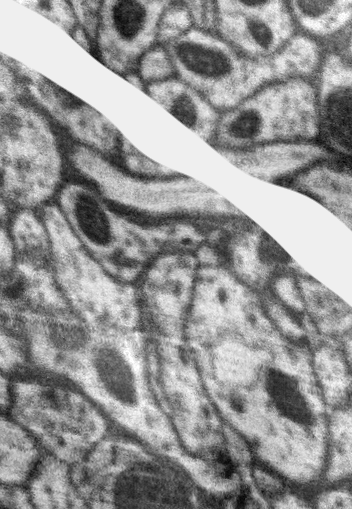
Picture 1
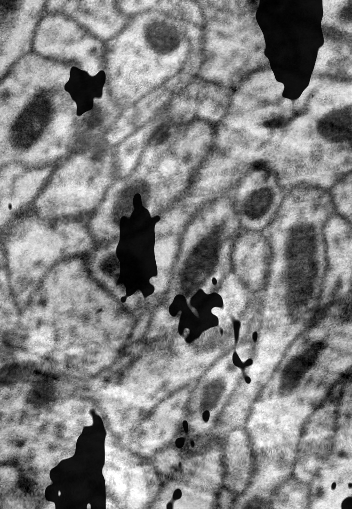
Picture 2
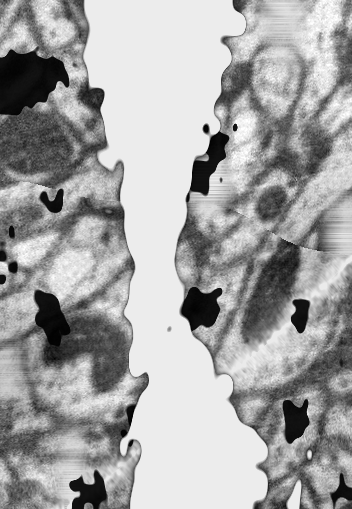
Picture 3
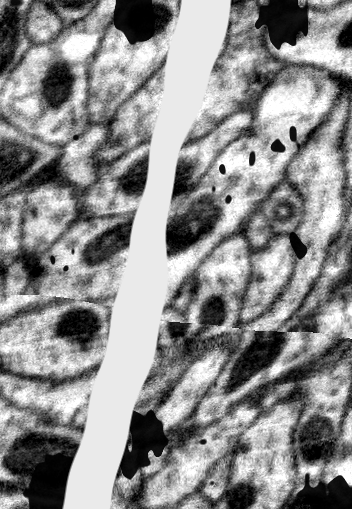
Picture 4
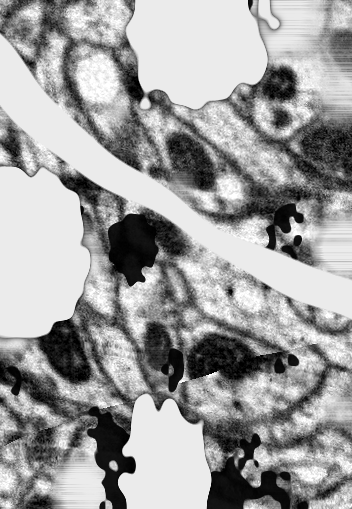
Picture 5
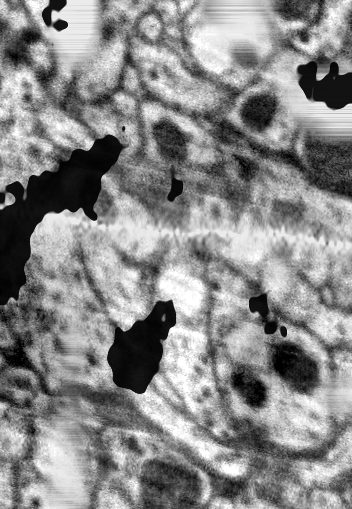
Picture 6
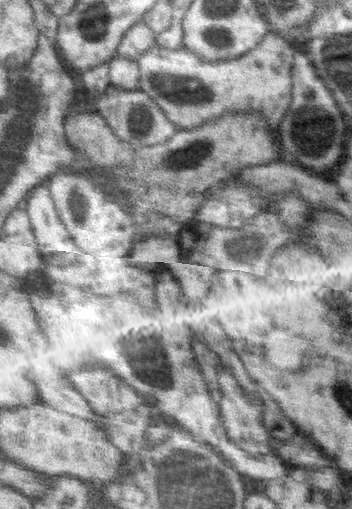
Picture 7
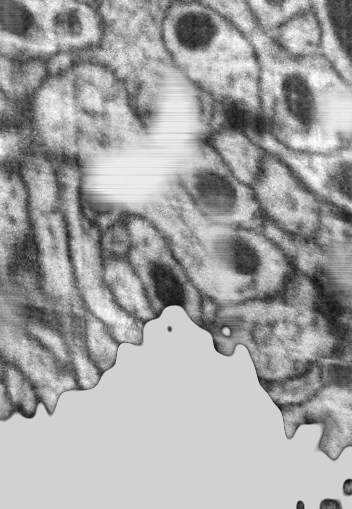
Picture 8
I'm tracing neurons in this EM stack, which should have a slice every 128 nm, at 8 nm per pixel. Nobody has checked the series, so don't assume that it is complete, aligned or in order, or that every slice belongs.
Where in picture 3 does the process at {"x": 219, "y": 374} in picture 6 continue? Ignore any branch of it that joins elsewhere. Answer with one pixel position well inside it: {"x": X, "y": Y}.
{"x": 85, "y": 365}

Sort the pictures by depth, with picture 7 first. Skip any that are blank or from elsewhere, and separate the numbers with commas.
7, 1, 6, 3, 5, 4, 8, 2

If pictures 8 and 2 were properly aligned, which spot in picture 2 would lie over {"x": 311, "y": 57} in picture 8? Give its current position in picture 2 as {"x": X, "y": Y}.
{"x": 40, "y": 57}

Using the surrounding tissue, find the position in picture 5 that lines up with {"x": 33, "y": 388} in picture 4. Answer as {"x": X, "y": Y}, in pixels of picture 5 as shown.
{"x": 282, "y": 404}

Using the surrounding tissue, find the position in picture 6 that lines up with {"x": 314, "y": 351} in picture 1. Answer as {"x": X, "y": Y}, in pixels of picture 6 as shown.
{"x": 335, "y": 334}

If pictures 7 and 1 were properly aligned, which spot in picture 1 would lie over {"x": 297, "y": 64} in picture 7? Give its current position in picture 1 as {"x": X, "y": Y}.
{"x": 331, "y": 56}

